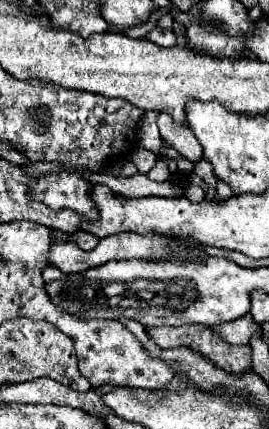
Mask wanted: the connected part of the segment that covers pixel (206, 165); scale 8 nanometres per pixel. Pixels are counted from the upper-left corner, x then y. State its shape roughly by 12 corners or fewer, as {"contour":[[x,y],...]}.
{"contour":[[207,159],[195,163],[195,175],[216,189],[218,179]]}

